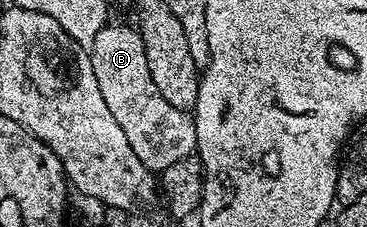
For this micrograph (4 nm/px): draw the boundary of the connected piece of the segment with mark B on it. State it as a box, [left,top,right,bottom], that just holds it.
[88,25,198,172]

